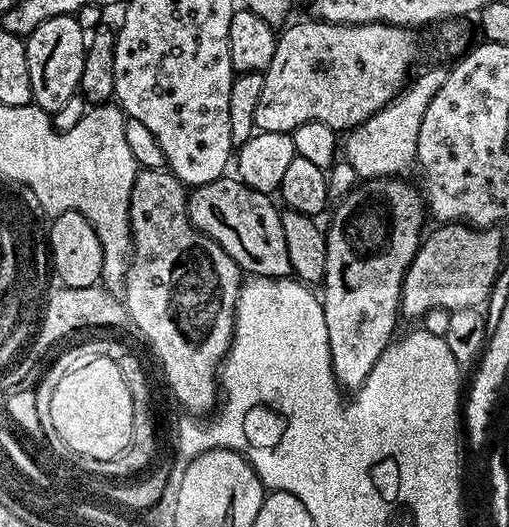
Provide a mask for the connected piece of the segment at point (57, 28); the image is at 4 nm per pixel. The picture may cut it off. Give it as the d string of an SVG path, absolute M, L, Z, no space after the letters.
M54 16L37 30L26 36L27 61L29 62L29 86L31 99L38 108L49 114L61 110L69 98L73 98L80 91L82 66L85 65L87 43L85 31L78 25L76 17Z

